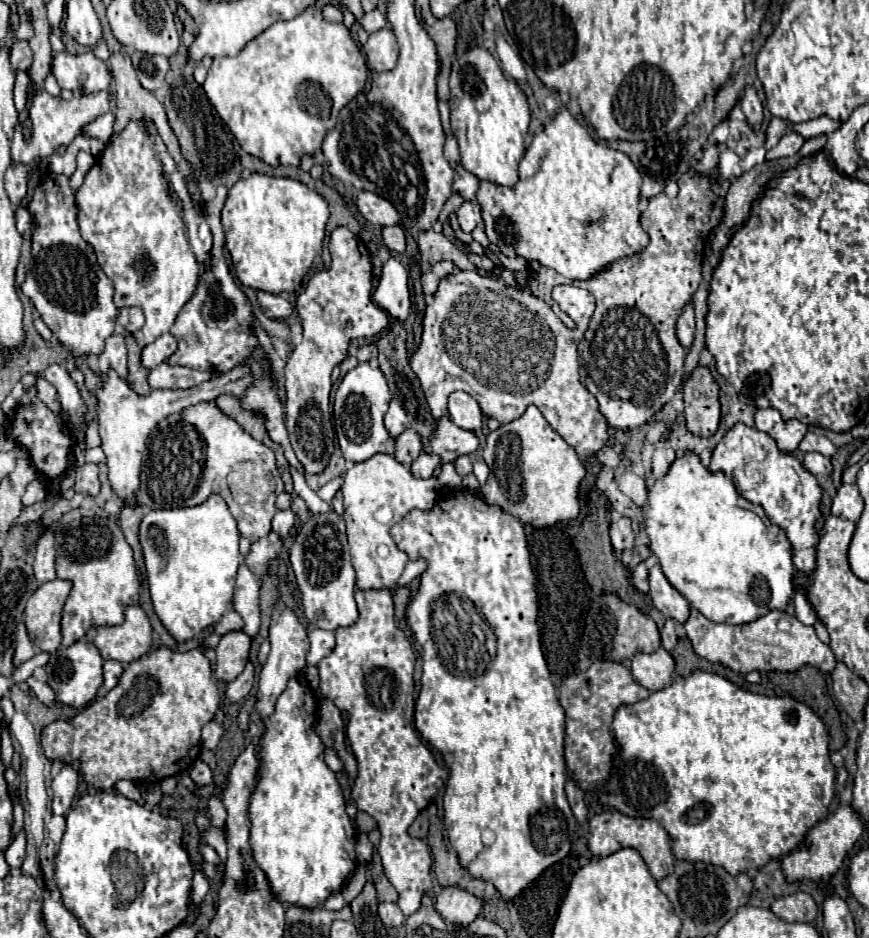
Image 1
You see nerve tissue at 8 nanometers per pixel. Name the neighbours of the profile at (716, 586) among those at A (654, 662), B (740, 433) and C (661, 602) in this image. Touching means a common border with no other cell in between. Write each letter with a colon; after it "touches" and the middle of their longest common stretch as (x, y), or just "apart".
A: apart
B: touches (765, 515)
C: touches (674, 585)

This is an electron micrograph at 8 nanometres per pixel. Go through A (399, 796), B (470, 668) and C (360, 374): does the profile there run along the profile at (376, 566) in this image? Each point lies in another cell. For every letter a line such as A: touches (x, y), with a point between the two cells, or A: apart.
A: touches (375, 589)
B: touches (400, 521)
C: touches (371, 457)

